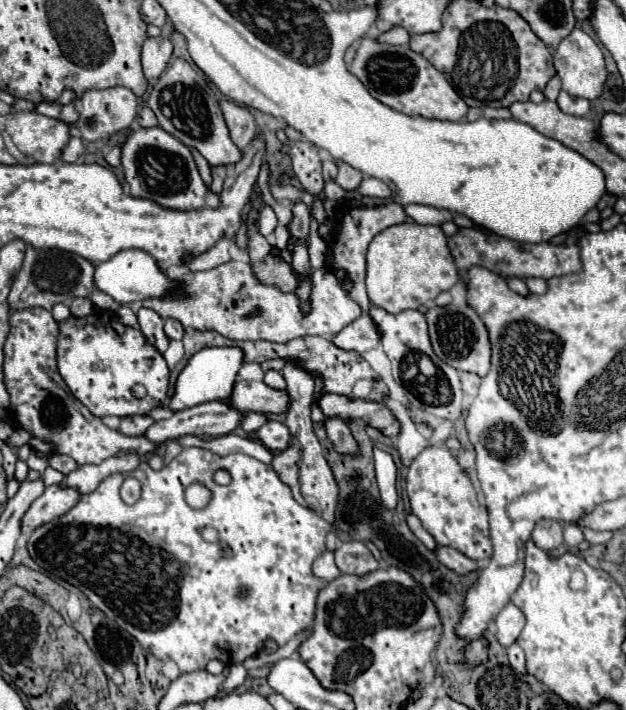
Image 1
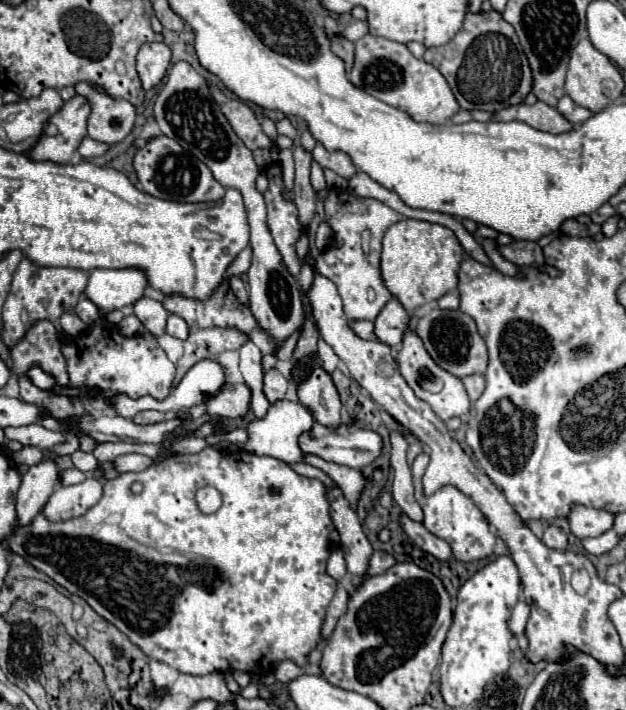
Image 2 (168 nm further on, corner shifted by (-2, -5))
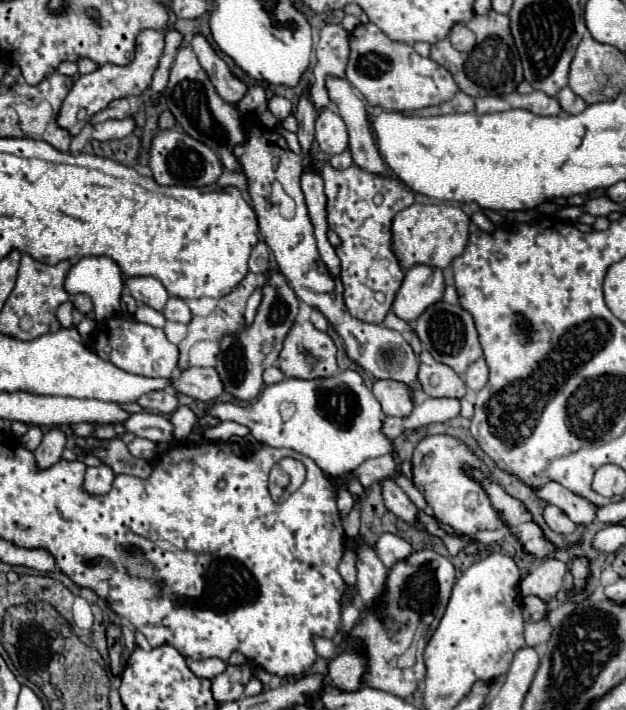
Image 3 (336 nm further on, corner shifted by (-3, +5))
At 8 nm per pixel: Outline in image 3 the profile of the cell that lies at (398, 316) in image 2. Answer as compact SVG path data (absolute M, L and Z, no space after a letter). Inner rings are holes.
M422 264L406 270L400 290L392 302L392 312L404 320L416 320L434 300L440 300L444 292L442 270L426 268Z

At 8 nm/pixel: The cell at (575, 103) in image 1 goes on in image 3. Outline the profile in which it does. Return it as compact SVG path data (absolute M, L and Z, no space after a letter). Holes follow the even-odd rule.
M568 86L558 92L558 102L566 114L578 114L586 108L586 102L580 96L576 96Z

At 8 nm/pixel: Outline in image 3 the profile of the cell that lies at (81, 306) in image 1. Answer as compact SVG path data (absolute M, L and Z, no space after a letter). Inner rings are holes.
M86 294L72 296L72 304L78 310L78 314L84 314L84 316L90 316L92 314L92 300Z

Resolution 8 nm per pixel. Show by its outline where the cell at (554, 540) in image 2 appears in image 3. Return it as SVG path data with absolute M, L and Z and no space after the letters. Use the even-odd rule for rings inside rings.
M552 504L546 506L546 510L544 510L544 520L546 520L546 524L548 524L554 532L558 532L558 534L572 534L572 532L576 530L576 524L574 524L560 508L554 508Z

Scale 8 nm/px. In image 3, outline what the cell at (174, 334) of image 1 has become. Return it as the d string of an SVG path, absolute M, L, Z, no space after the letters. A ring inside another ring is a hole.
M170 298L166 308L162 310L162 314L166 316L166 320L170 322L182 322L182 324L188 324L192 320L192 312L186 304L186 300L182 298Z

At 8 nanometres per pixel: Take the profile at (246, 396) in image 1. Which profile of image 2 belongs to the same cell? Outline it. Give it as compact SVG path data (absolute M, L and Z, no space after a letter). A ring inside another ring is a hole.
M225 384L213 398L205 398L207 414L221 418L245 416L251 402L251 390L245 384Z

